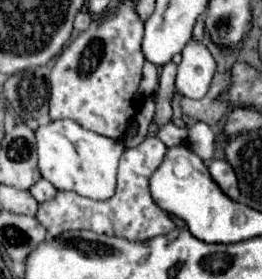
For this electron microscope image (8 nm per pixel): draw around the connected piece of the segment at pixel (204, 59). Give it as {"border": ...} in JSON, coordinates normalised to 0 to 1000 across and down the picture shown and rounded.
{"border":[[[725,140],[725,154],[695,183],[695,226],[679,233],[672,269],[672,333],[725,348],[725,355],[771,355],[802,312],[809,269],[817,269],[824,226],[802,197],[802,183]]]}

